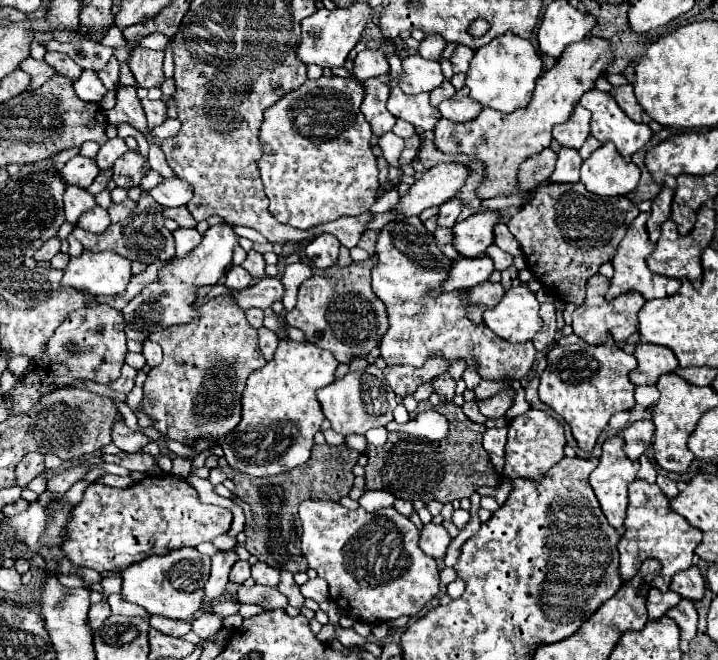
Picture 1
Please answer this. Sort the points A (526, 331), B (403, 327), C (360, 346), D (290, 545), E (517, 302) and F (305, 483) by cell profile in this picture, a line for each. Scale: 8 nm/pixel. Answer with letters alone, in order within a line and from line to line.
A E
B
C
D F

